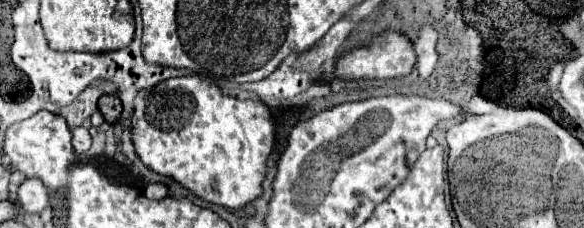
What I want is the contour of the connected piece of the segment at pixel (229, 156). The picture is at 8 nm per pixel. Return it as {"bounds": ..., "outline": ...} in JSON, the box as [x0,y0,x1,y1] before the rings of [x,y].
{"bounds":[131,75,277,211],"outline":[[[195,75],[165,79],[149,91],[139,91],[131,115],[131,141],[137,157],[147,169],[161,177],[171,177],[199,199],[233,211],[245,209],[247,203],[263,195],[263,179],[267,175],[267,159],[275,145],[275,129],[277,121],[261,99],[235,99],[225,95],[217,85]]]}

